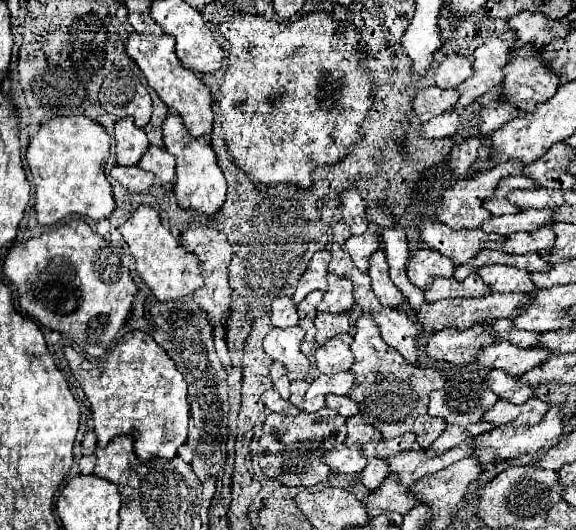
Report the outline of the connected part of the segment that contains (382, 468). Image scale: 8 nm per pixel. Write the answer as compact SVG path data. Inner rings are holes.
M373 458L369 460L369 464L365 466L365 470L359 474L361 484L365 484L369 490L375 490L377 486L381 486L381 482L389 476L389 462L383 458Z

